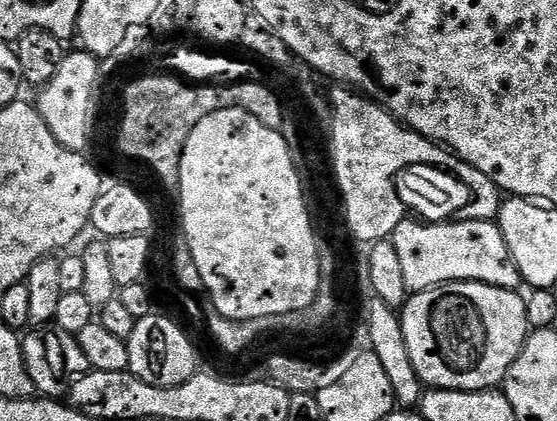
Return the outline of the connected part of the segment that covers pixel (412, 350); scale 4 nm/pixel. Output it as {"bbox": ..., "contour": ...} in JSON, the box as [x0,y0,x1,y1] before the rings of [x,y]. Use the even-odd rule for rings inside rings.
{"bbox":[400,281,532,391],"contour":[[[449,281],[435,289],[407,296],[400,310],[404,341],[408,343],[408,357],[416,367],[416,375],[423,386],[430,389],[456,391],[494,391],[505,382],[512,363],[520,355],[532,330],[528,323],[526,297],[513,289],[501,289],[479,281]]]}

